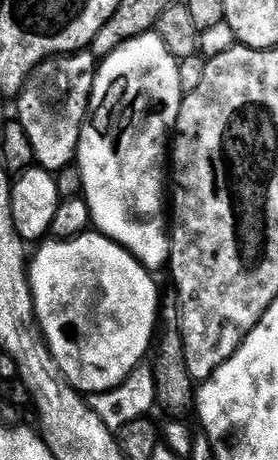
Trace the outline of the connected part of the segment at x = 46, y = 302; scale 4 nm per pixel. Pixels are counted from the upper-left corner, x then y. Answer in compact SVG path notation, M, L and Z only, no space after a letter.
M98 232L78 234L76 238L47 240L39 248L40 250L36 254L34 251L33 257L29 262L31 291L33 292L33 304L35 305L35 315L39 321L39 328L43 332L43 339L46 340L48 348L51 349L51 355L57 360L57 364L61 368L63 375L67 377L68 382L84 395L90 396L97 392L105 392L106 390L117 388L134 370L144 365L146 358L143 357L146 356L147 349L149 349L149 354L157 338L157 327L161 322L161 293L159 294L158 284L151 279L154 278L152 271L148 270L143 263L138 262L124 246L120 246L118 242L114 242L111 238L106 238L104 234Z

